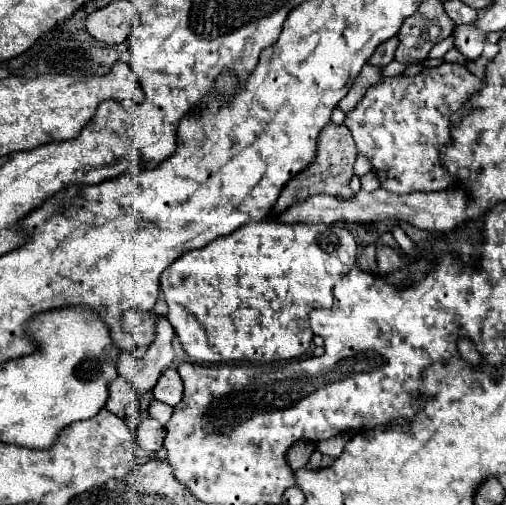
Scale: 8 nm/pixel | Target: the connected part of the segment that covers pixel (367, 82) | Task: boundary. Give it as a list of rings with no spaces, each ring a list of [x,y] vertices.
[[[365,65],[363,71],[359,73],[359,77],[355,79],[353,87],[349,89],[349,93],[347,93],[347,95],[343,97],[343,101],[339,103],[339,109],[345,111],[345,113],[353,111],[353,107],[355,107],[357,101],[365,95],[365,91],[367,91],[371,85],[379,83],[381,79],[383,79],[383,67],[371,67],[371,65]]]

